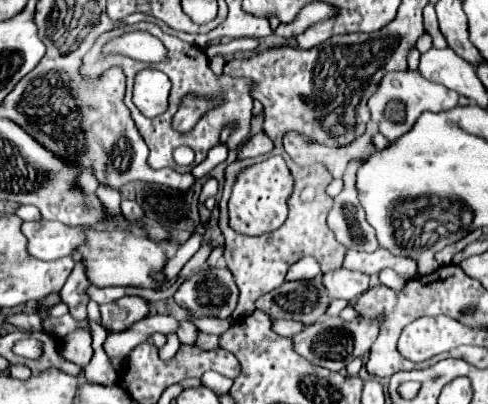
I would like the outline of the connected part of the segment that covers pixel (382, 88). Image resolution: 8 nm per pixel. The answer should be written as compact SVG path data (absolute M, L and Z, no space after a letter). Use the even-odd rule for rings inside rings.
M407 70L407 72L391 72L387 76L383 76L377 92L369 98L369 110L371 110L371 118L373 122L379 126L379 132L383 136L387 136L391 142L401 138L405 132L409 132L415 124L415 120L421 116L421 112L425 110L431 110L431 112L443 112L443 110L451 110L457 106L457 100L459 96L455 92L451 92L449 88L443 88L439 84L431 84L429 80L425 80L419 72L413 72L413 70ZM391 102L401 102L405 106L405 118L401 124L395 124L387 118L387 106Z

